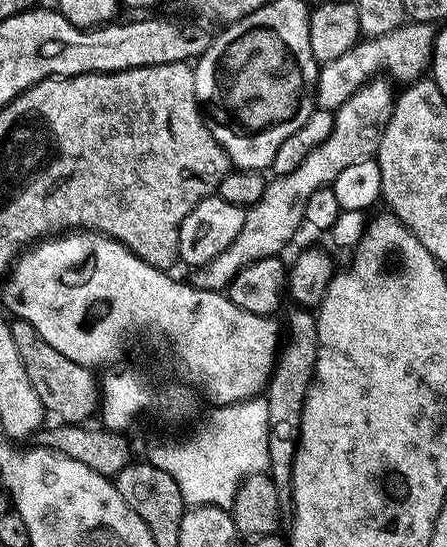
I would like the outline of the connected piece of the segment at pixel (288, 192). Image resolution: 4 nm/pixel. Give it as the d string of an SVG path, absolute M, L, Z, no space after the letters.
M387 77L370 79L364 87L357 89L353 97L346 99L339 110L334 112L335 128L293 173L275 175L268 182L265 193L261 193L261 201L257 201L252 207L245 210L245 225L237 237L233 237L233 245L213 261L194 268L190 272L189 281L197 289L209 289L210 291L226 292L227 286L237 277L245 265L251 265L253 261L261 261L270 255L279 255L287 247L287 242L294 237L305 223L305 205L309 205L309 197L317 193L317 189L329 187L331 182L348 165L357 161L365 161L372 158L379 150L379 142L383 136L385 125L395 108L396 88L392 80Z

